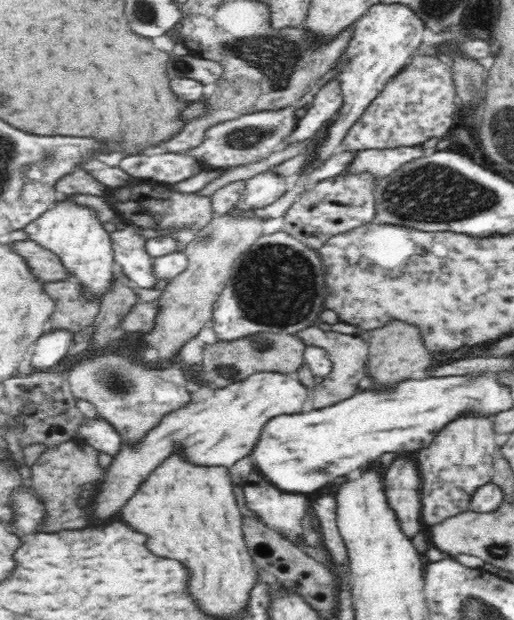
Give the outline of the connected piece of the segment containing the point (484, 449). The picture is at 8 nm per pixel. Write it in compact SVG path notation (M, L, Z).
M462 414L436 433L432 444L418 452L418 467L422 485L420 486L421 518L428 525L435 525L451 516L471 510L471 499L478 489L492 480L493 460L498 454L495 425L492 417L476 417L474 414Z

